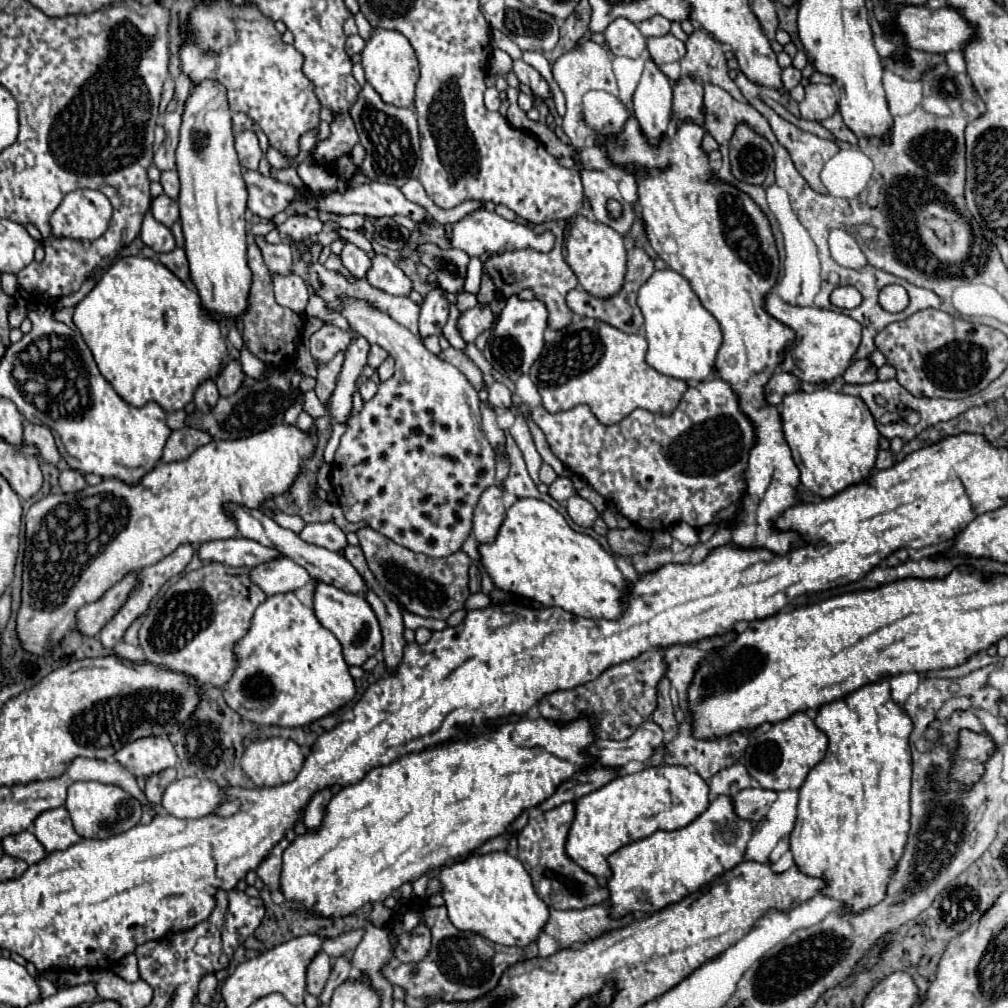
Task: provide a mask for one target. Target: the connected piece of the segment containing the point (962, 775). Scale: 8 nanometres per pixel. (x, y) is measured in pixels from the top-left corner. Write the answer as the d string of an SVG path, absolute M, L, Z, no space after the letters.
M970 731L960 733L960 747L956 751L954 779L964 785L976 783L982 779L984 761L994 751L994 741L990 735L976 735Z

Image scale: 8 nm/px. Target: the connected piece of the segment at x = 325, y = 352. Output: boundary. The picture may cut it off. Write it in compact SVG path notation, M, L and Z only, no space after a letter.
M324 325L320 331L316 331L310 337L310 351L312 351L316 365L330 363L332 357L336 353L346 351L354 339L358 339L358 335L352 331L344 331L334 325Z

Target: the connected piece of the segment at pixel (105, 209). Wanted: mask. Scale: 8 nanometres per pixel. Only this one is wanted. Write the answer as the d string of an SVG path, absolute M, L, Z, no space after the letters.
M78 189L64 197L60 207L54 211L50 225L56 237L96 239L106 231L110 215L112 205L104 193Z

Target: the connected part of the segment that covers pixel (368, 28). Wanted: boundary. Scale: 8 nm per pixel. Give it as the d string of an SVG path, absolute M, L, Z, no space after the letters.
M358 13L354 19L356 19L356 25L358 25L358 35L360 35L364 41L368 41L368 39L372 37L372 33L374 33L374 31L372 31L372 25L366 21L366 17L362 17L362 13Z

